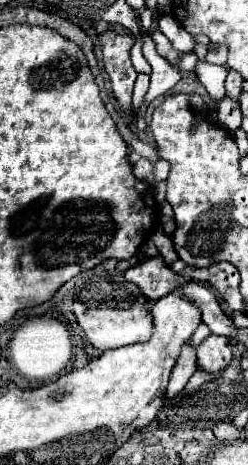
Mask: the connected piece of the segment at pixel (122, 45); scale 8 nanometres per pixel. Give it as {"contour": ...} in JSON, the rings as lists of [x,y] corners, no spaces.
{"contour":[[[102,31],[98,39],[104,57],[104,71],[108,73],[112,85],[112,95],[126,113],[132,113],[132,89],[138,73],[132,67],[130,49],[136,43],[136,37],[118,31]]]}

